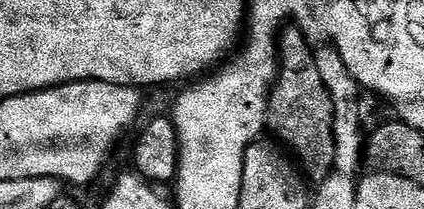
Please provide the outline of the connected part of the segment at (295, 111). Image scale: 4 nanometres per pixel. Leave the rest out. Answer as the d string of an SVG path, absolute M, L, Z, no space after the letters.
M288 25L277 41L279 72L267 102L266 129L272 130L296 154L294 157L306 179L318 184L334 168L333 100L329 100L329 90L321 80L321 72L317 72L312 43L298 26Z

